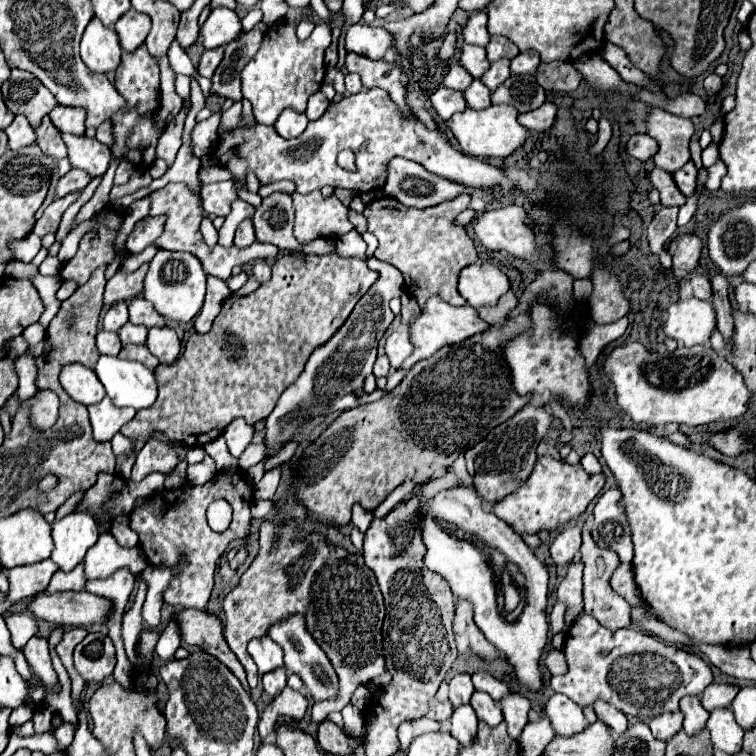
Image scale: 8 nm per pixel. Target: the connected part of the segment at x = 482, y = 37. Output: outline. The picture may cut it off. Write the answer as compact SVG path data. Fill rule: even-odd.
M476 12L470 16L470 20L464 26L464 42L466 44L476 44L476 46L486 46L490 40L490 34L486 30L486 14L484 12Z

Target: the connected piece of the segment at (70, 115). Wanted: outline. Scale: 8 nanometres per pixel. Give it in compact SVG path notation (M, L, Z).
M56 106L50 112L50 120L60 132L70 132L76 136L84 134L84 120L86 110L84 108L70 108L70 106Z

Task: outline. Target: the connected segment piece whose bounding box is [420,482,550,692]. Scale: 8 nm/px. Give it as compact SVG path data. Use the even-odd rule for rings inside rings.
M460 482L454 488L446 488L438 492L434 498L424 500L422 508L422 542L426 544L424 564L426 568L438 572L450 584L450 590L456 598L464 598L474 606L474 622L484 632L488 642L502 652L508 664L512 664L516 678L522 686L530 692L540 692L544 680L540 672L540 658L544 654L544 646L548 642L548 620L546 620L546 594L548 594L548 570L546 566L534 556L534 552L524 544L522 536L514 532L504 520L500 520L494 512L488 512L484 504L480 504L480 496L476 494L470 482ZM442 522L448 522L456 530L442 530ZM482 548L496 548L520 568L524 574L524 592L526 592L526 606L520 618L514 624L508 624L496 606L496 588L494 588L494 574L488 566L488 560Z

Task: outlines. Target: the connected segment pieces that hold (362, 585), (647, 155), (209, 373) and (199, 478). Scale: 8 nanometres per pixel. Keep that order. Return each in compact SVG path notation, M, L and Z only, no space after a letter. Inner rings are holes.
M268 520L262 522L260 552L252 566L242 574L240 584L224 600L224 638L244 666L250 688L256 688L258 670L246 650L246 644L256 636L266 636L270 624L298 612L298 608L308 608L308 604L310 632L328 654L340 678L340 694L336 696L336 702L316 702L312 706L312 720L322 722L330 712L342 710L358 686L367 685L376 676L386 672L382 650L382 592L374 572L364 564L362 556L330 546L320 534L300 540L296 538L292 522L284 526L276 526ZM278 528L282 536L278 538L278 548L272 550Z
M636 134L636 136L632 136L630 142L628 142L628 152L630 152L634 158L646 162L646 160L654 158L654 154L658 152L658 142L656 142L654 138L650 138L648 134Z
M286 252L278 256L272 266L272 278L266 284L260 284L258 290L248 296L232 294L228 298L230 304L224 300L212 330L202 336L192 334L182 356L170 364L170 368L156 368L156 402L146 410L138 410L130 424L122 426L122 434L134 440L136 452L144 448L154 432L162 432L170 442L196 448L222 436L236 418L244 418L248 424L268 418L280 394L302 374L314 348L326 344L326 340L338 332L358 300L376 280L378 272L370 270L362 258L342 258L336 252L326 256L294 256Z
M206 456L200 464L186 468L186 480L192 484L206 484L214 476L214 460Z

